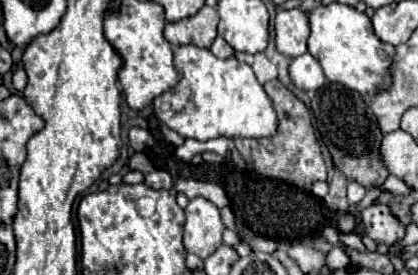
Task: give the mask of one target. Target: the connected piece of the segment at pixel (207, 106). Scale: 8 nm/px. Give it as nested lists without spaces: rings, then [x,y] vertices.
[[[195,45],[175,47],[173,55],[175,67],[181,71],[183,79],[169,93],[163,93],[153,101],[155,117],[161,123],[183,137],[197,141],[209,141],[217,137],[261,139],[277,135],[273,101],[257,81],[249,63],[237,61],[235,57],[219,59],[209,49]]]

